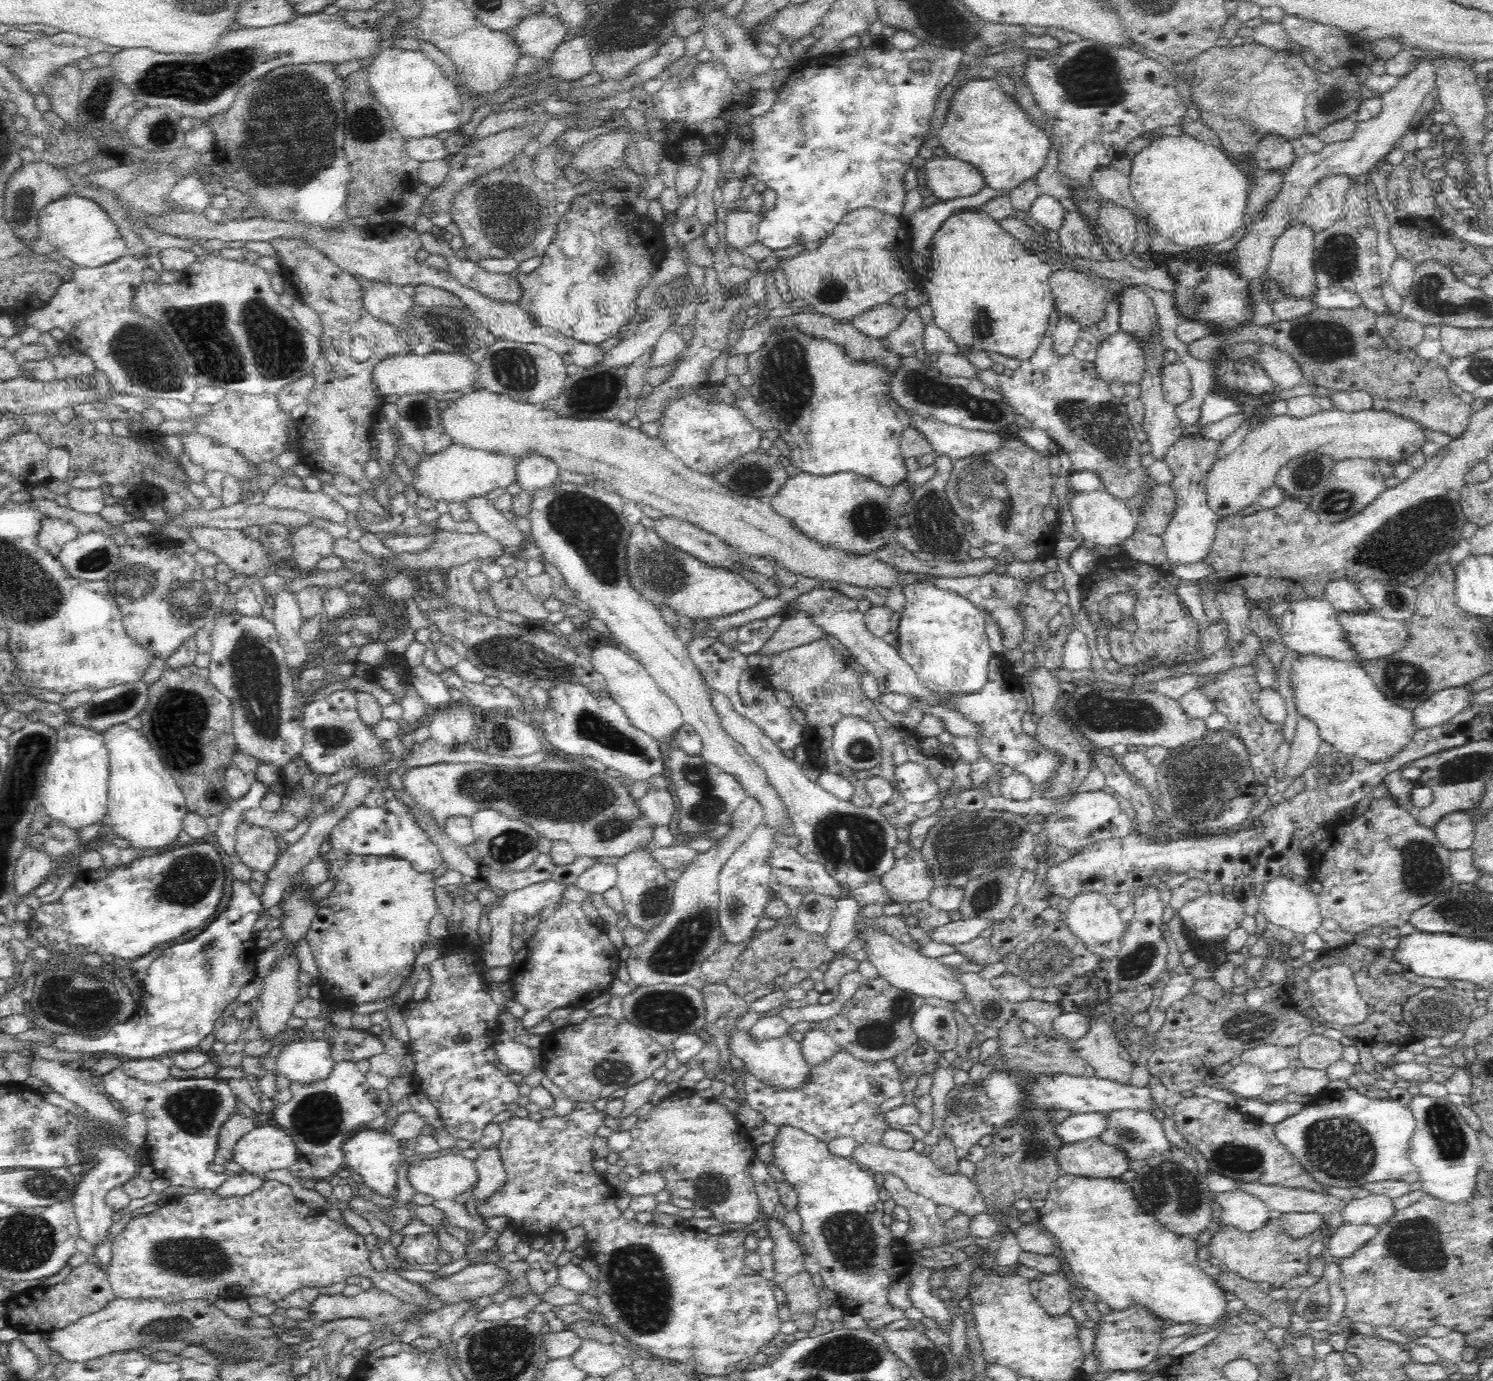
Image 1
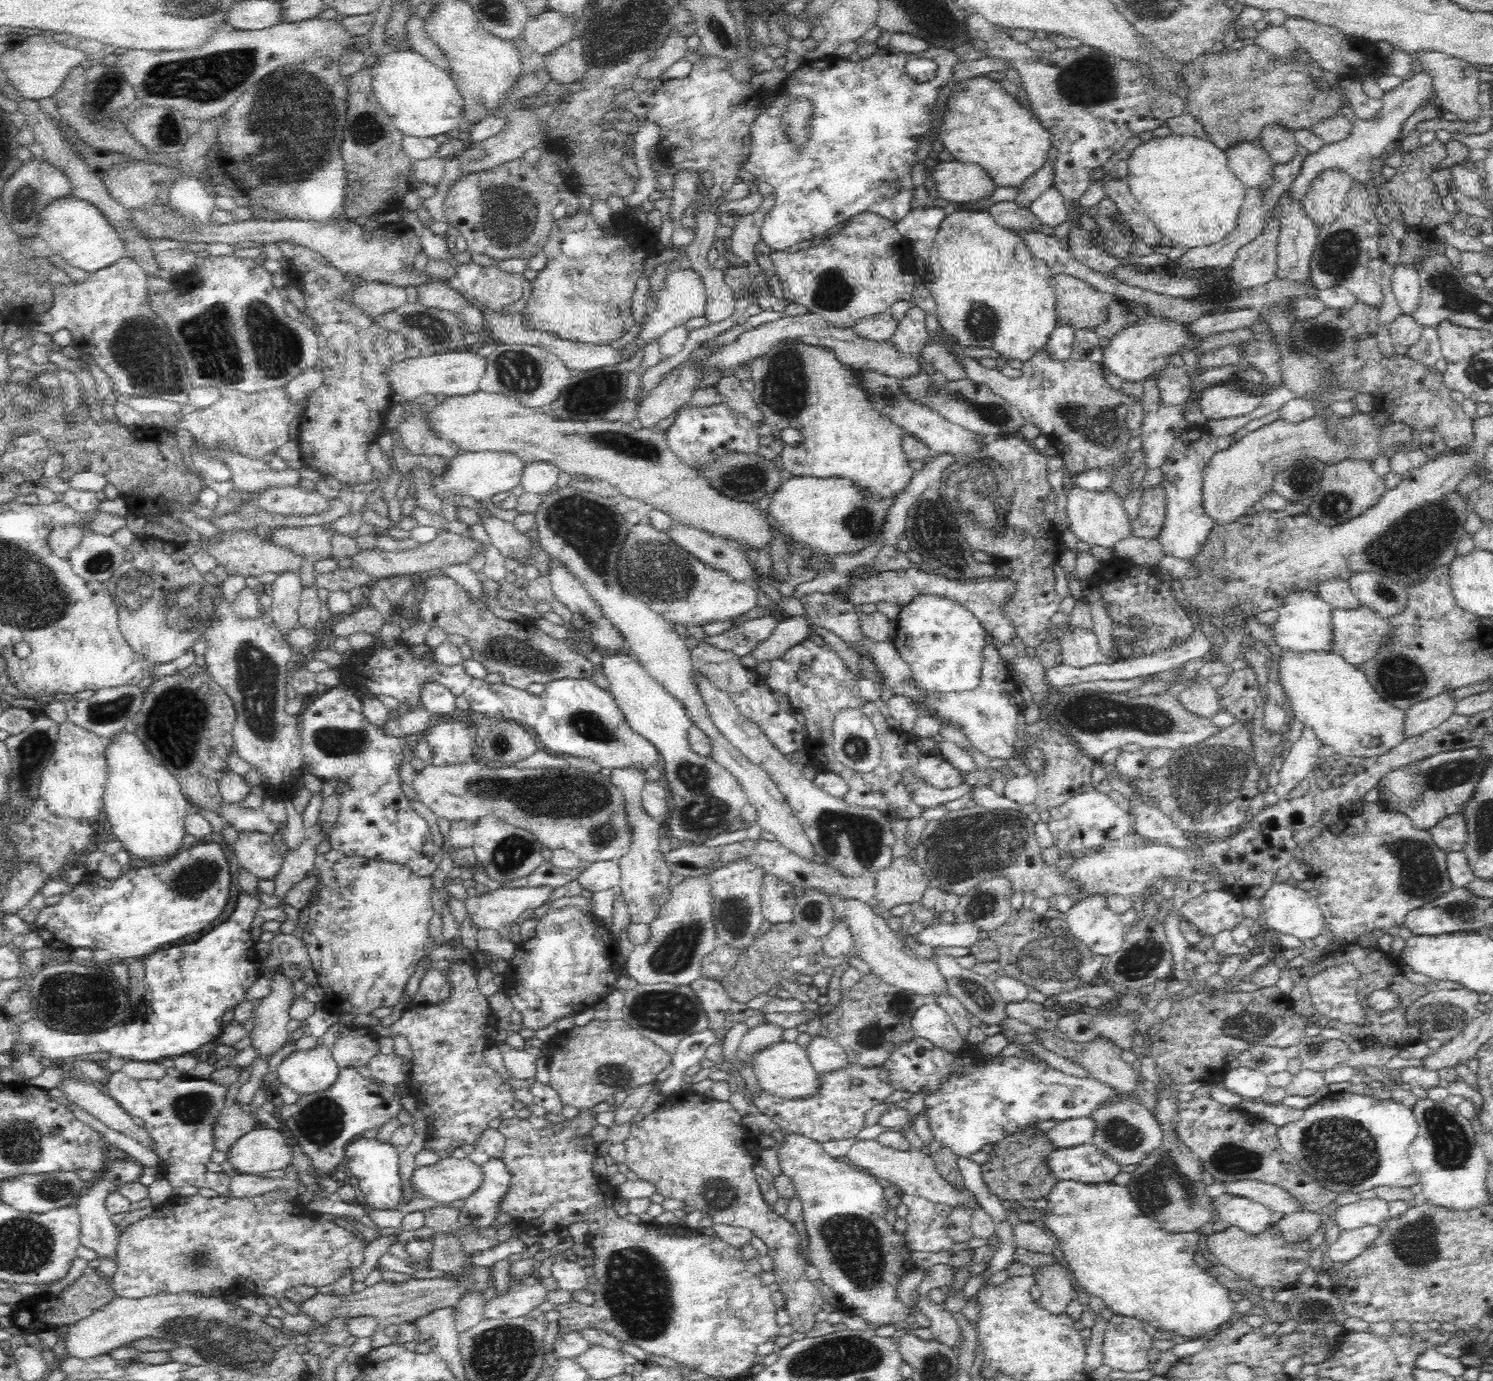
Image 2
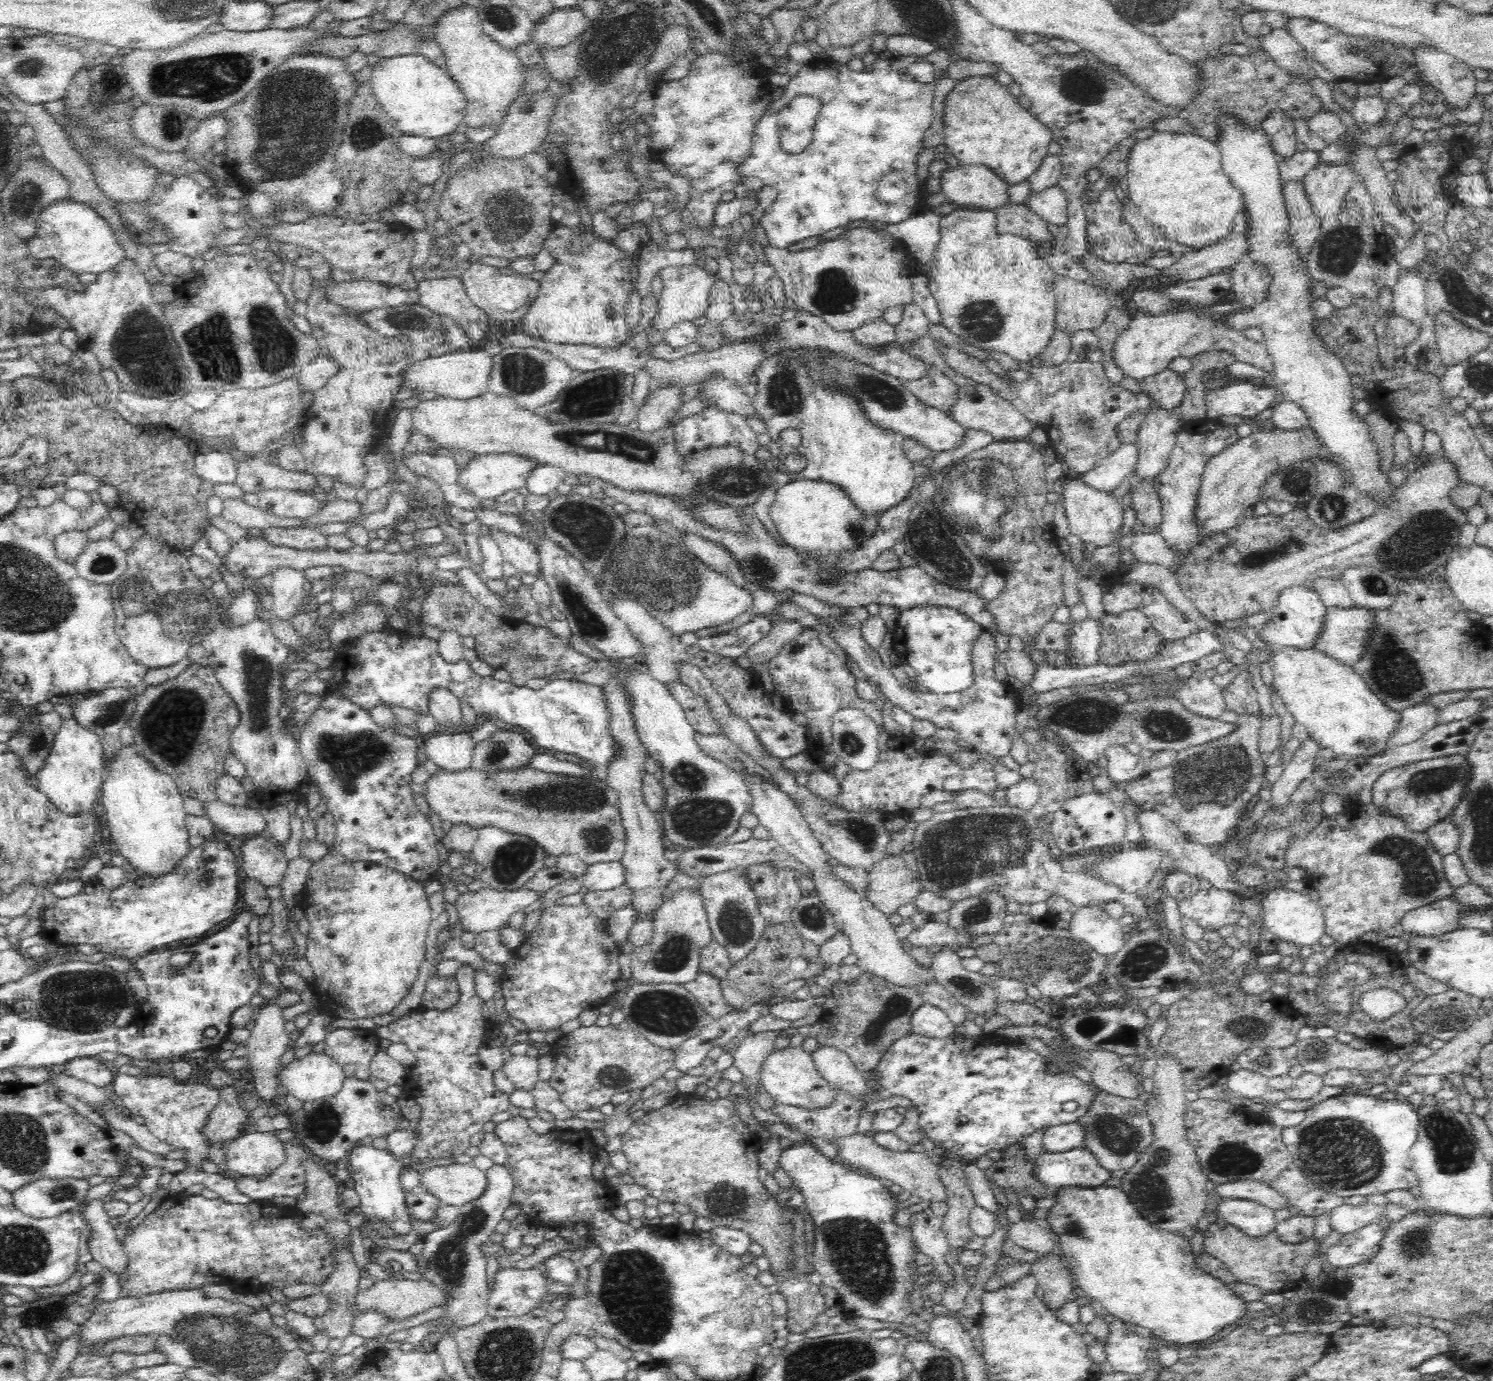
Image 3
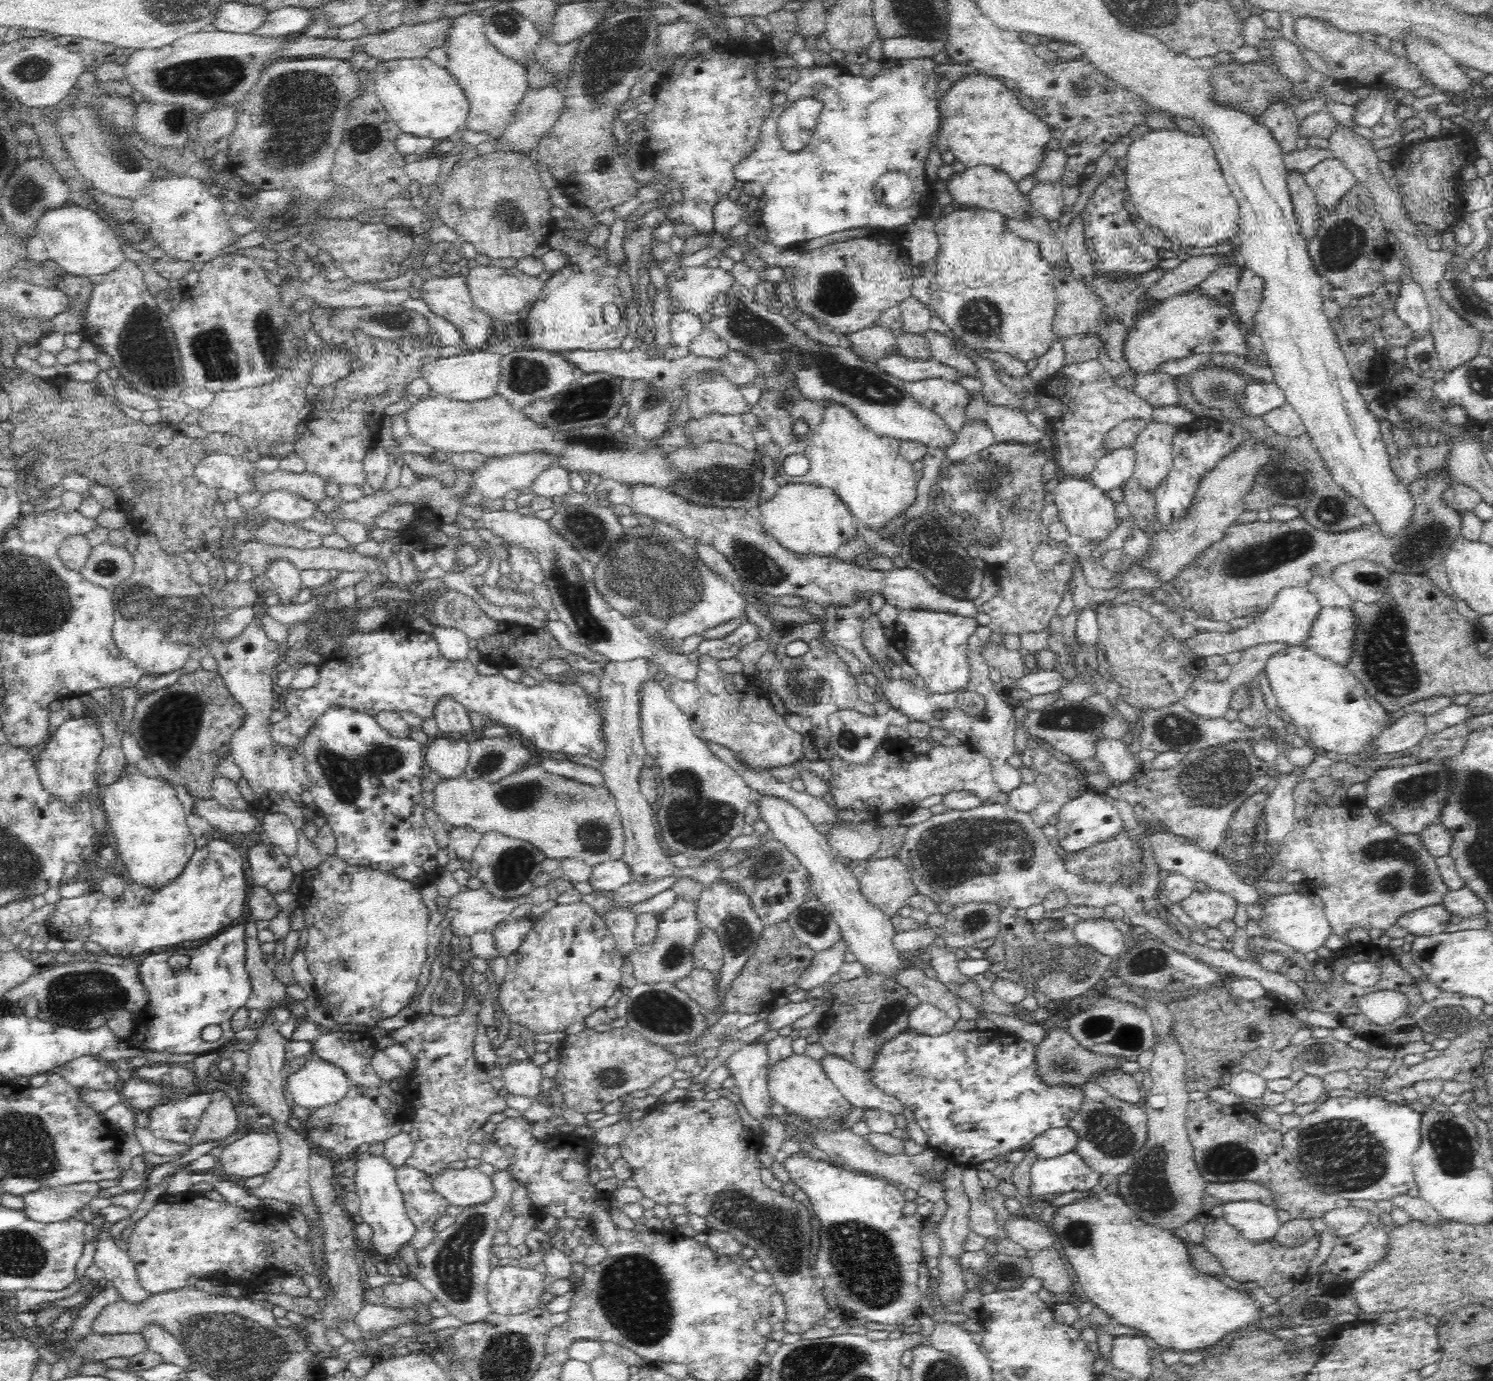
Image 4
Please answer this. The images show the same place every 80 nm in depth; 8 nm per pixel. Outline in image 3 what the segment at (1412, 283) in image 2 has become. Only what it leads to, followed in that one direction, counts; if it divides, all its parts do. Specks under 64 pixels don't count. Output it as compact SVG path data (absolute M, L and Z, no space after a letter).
M1413 268L1400 269L1399 278L1391 289L1394 294L1393 313L1396 316L1409 320L1419 329L1429 323L1425 281Z

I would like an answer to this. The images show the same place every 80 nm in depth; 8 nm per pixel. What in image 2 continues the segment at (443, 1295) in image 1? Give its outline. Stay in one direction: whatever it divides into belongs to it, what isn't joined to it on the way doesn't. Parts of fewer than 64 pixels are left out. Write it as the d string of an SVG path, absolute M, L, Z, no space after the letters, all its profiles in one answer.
M486 1267L466 1274L460 1280L453 1278L415 1279L408 1278L404 1282L388 1282L384 1279L378 1283L367 1286L363 1291L350 1294L350 1296L334 1296L316 1293L314 1296L297 1302L300 1313L311 1316L318 1325L324 1325L330 1317L338 1315L374 1316L378 1319L378 1331L382 1332L389 1324L414 1323L420 1317L440 1308L452 1307L466 1292L474 1289L485 1290L488 1284L494 1284L494 1276L490 1277L490 1269Z

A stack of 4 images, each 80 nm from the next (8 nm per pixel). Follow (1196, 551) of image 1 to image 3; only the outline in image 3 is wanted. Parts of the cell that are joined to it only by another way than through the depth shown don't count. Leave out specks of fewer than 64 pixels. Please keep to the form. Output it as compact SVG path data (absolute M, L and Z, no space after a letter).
M1208 416L1205 419L1184 422L1183 429L1177 434L1168 468L1152 482L1162 506L1162 522L1158 533L1168 546L1178 547L1179 550L1186 552L1187 546L1196 544L1200 529L1194 523L1194 510L1198 502L1202 473L1212 457L1218 456L1238 440L1240 436L1236 432L1236 426L1222 425Z

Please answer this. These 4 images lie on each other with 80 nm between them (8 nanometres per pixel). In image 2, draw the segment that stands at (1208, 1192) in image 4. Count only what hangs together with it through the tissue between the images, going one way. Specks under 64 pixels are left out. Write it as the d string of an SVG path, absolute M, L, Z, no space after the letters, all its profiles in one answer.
M1244 1179L1224 1183L1223 1192L1232 1196L1249 1198L1254 1202L1259 1202L1267 1206L1272 1212L1290 1214L1291 1212L1298 1211L1297 1199L1292 1198L1283 1188L1274 1186L1273 1184Z

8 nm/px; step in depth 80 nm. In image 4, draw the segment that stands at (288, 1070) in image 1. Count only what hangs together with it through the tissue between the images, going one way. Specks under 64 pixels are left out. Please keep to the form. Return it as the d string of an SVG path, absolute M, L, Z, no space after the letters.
M310 1056L300 1070L286 1074L285 1090L294 1106L312 1112L343 1101L349 1083L347 1074L337 1066Z

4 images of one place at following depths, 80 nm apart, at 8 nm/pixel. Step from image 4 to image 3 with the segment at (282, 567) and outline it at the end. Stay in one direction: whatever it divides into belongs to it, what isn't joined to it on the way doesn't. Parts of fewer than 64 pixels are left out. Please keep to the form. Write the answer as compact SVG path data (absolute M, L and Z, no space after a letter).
M284 566L276 568L272 576L274 581L269 593L274 596L274 602L269 614L290 621L303 603L305 575L302 571Z

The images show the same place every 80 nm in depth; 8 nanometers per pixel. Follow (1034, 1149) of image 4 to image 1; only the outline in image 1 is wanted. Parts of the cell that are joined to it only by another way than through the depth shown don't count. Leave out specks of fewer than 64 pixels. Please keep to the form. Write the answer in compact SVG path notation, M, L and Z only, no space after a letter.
M1104 1114L1071 1115L1062 1123L1058 1123L1053 1133L1060 1139L1062 1145L1076 1144L1076 1142L1097 1138L1106 1128Z

